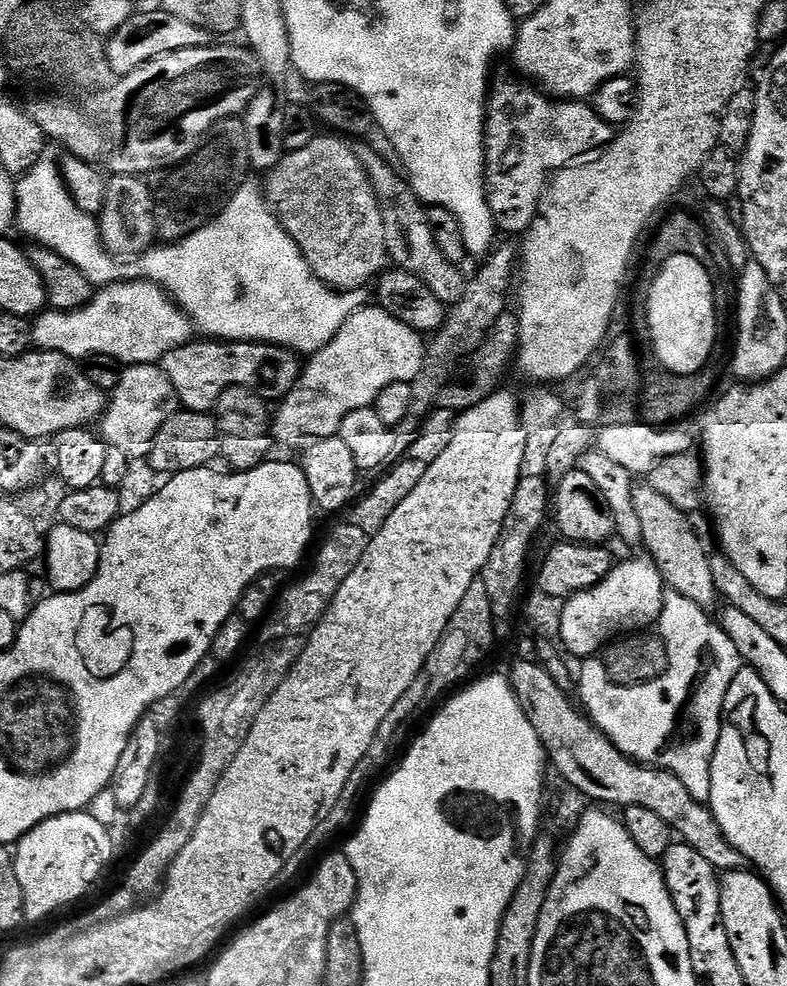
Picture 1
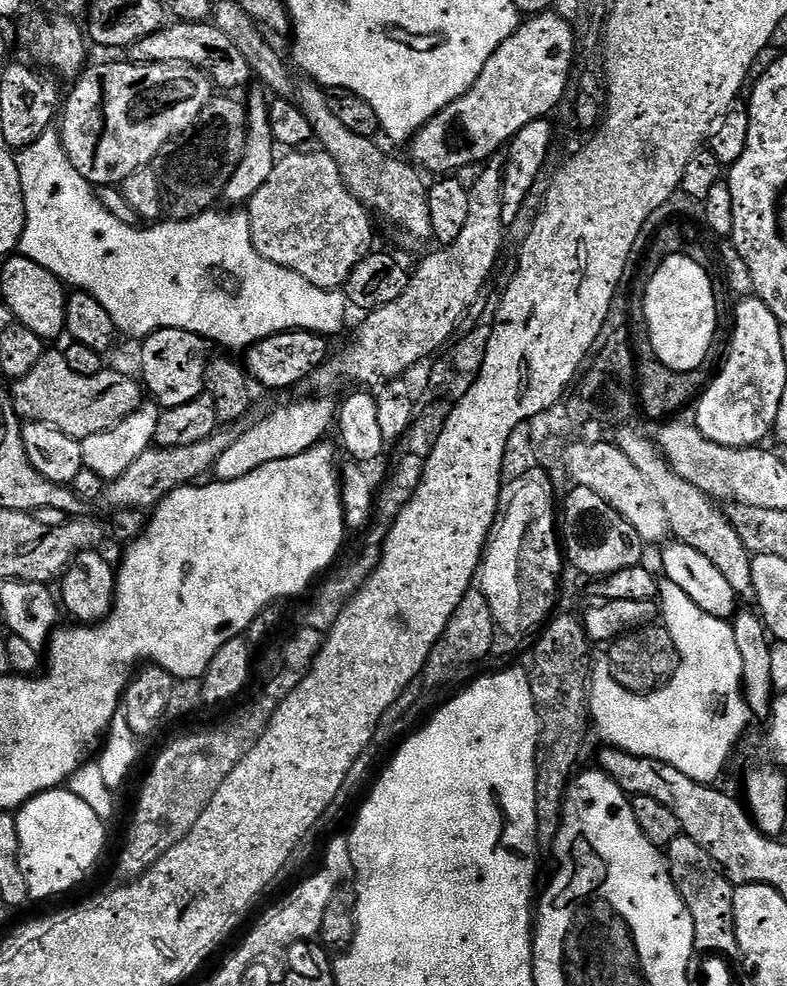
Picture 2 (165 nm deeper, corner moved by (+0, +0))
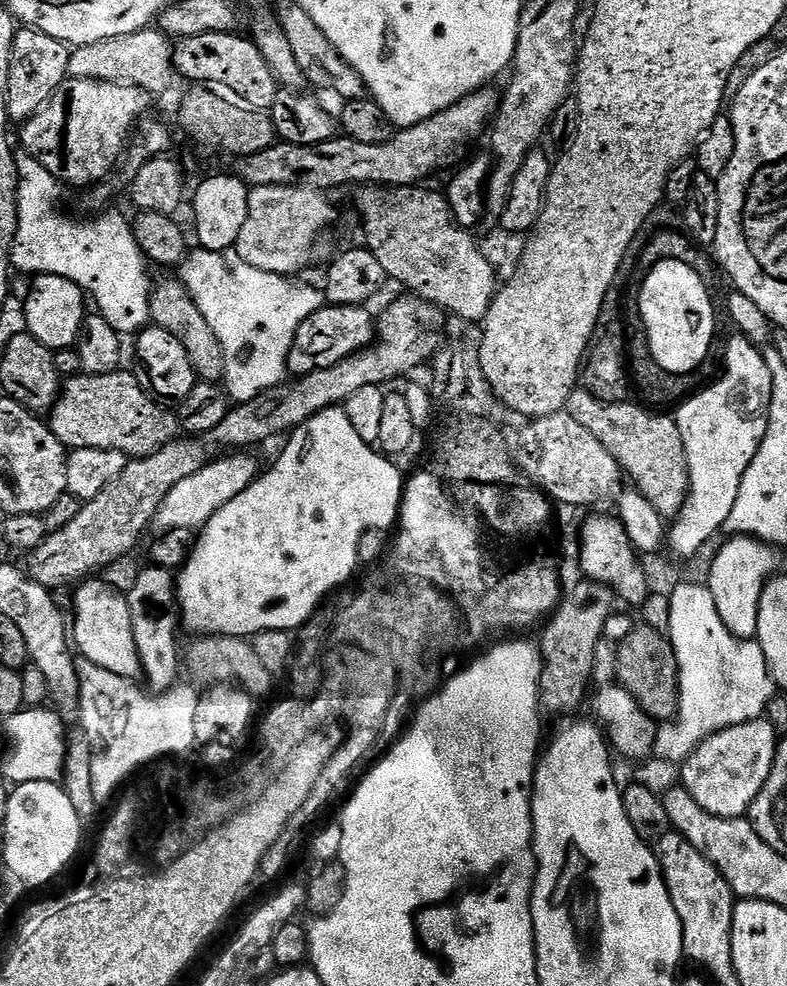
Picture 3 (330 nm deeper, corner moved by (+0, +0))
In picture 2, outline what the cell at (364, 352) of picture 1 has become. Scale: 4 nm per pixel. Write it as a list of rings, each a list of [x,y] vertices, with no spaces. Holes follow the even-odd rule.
[[[296,400],[293,404],[284,404],[281,408],[273,410],[269,416],[264,416],[253,428],[245,427],[241,431],[238,442],[218,458],[214,469],[216,480],[237,480],[246,478],[258,466],[266,462],[278,462],[286,458],[294,458],[315,444],[321,443],[328,432],[328,427],[333,427],[338,416],[338,408],[328,400]]]

